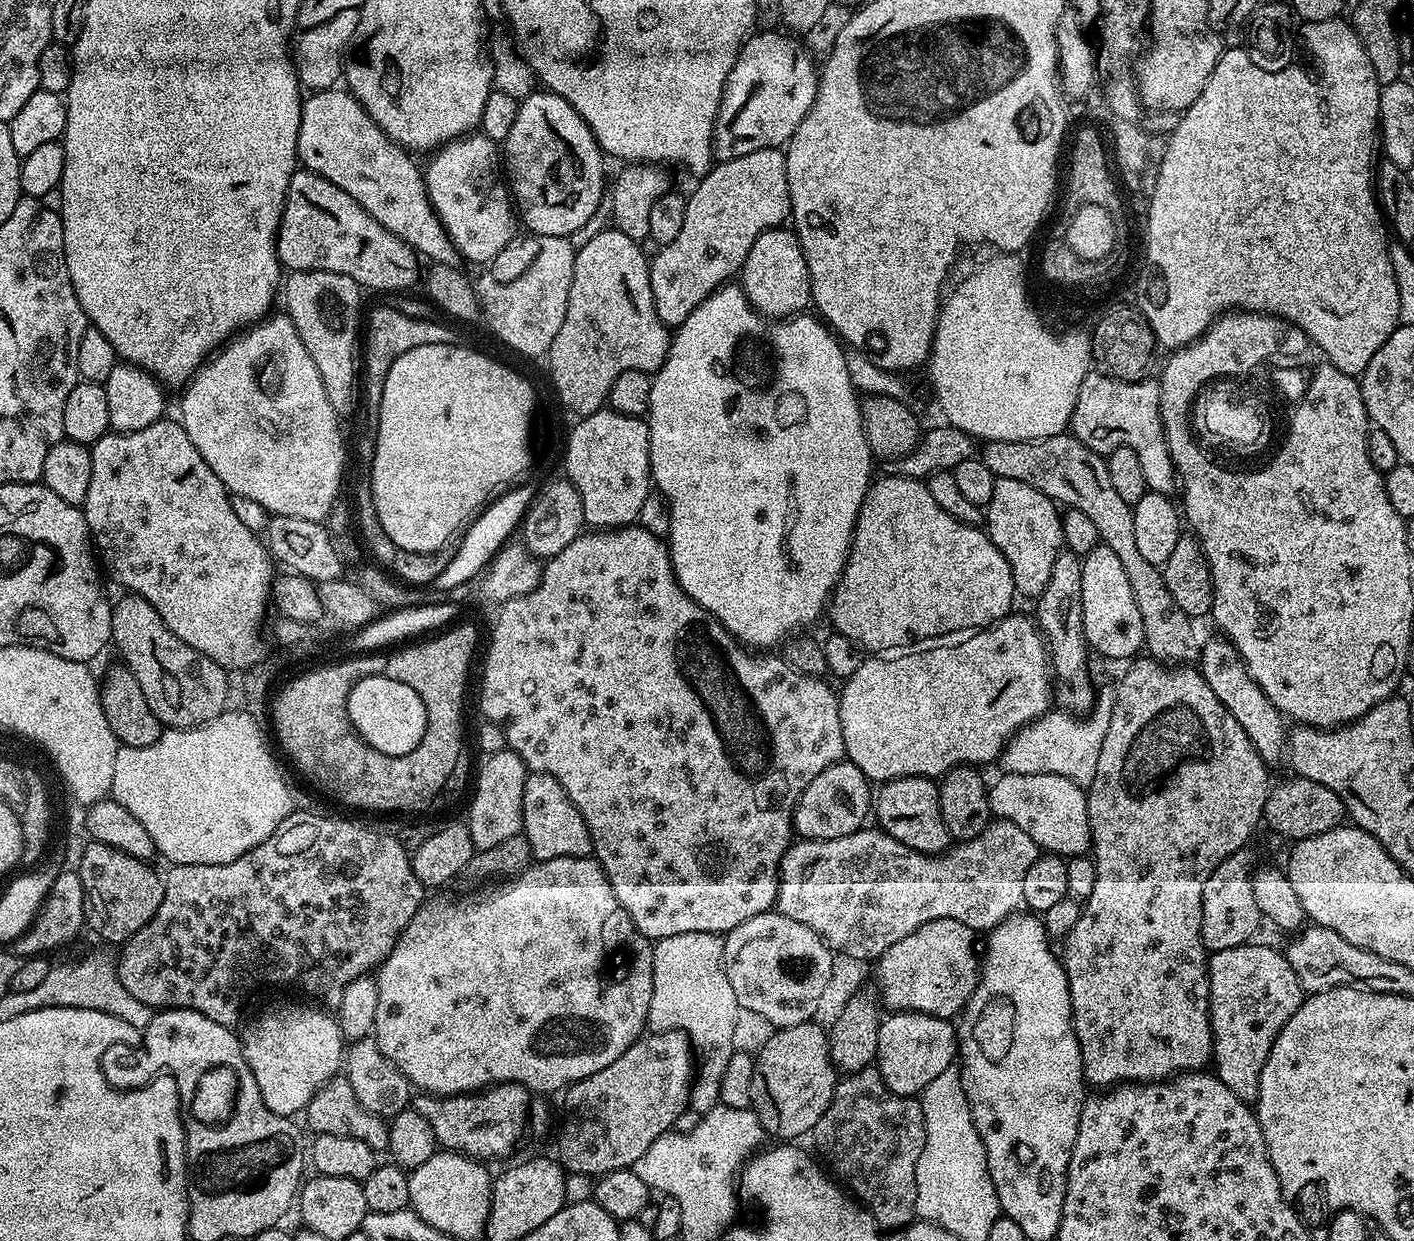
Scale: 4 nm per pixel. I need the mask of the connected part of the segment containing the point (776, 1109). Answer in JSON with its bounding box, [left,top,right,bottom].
[750,1022,838,1142]

